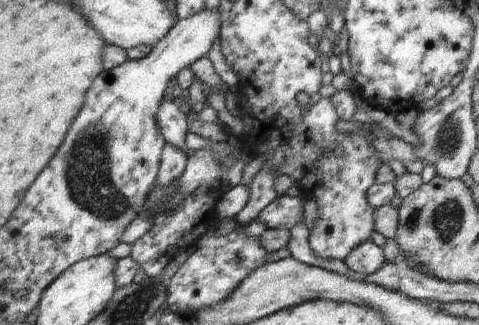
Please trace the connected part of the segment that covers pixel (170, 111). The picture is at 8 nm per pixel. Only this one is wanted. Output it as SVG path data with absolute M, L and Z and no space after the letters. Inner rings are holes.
M163 100L156 113L156 123L165 143L178 147L187 157L194 155L194 151L186 146L186 133L189 131L186 108L178 107L173 101Z

